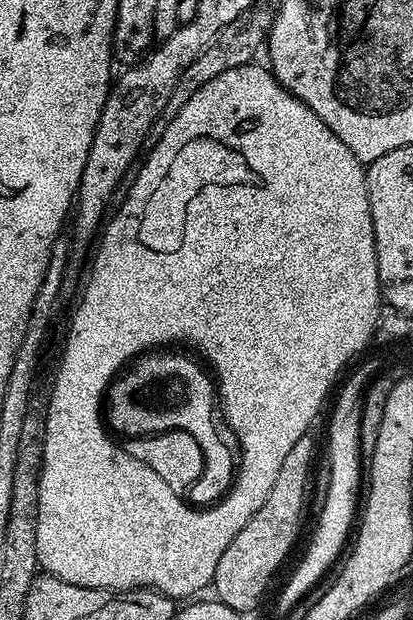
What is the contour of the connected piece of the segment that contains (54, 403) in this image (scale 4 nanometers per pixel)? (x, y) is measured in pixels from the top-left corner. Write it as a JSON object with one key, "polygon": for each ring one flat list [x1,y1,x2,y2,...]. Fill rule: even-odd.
{"polygon":[[252,64,252,65,250,65,250,66,238,66,238,67,237,67,237,68,229,68,229,72,221,72,221,76,213,76,213,80,209,80,209,84,205,84,205,85,204,85,204,86,202,86,202,87,201,87,201,88,197,88,197,92,193,92,193,96,189,96,189,100,188,100,188,101,187,101,187,103,186,103,186,104,184,104,184,105,183,105,183,107,182,107,182,108,181,108,181,112,177,112,177,113,176,113,176,114,172,114,172,115,170,115,170,118,169,118,169,121,171,121,171,123,169,123,169,124,168,124,168,126,167,126,167,127,165,127,165,128,164,128,164,130,163,130,163,135,161,135,161,136,160,136,160,138,159,138,159,139,157,139,157,140,156,140,156,142,155,142,155,147,153,147,153,148,152,148,152,150,151,150,151,151,149,151,149,150,150,150,150,149,148,149,148,150,147,150,147,151,146,151,146,154,147,154,147,153,148,153,148,154,147,154,147,159,145,159,145,158,146,158,146,154,145,154,145,157,144,157,144,158,143,158,143,159,142,159,142,162,143,162,143,161,144,161,144,162,143,162,143,167,141,167,141,168,140,168,140,170,139,170,139,175,137,175,137,176,136,176,136,178,135,178,135,179,133,179,133,178,134,178,134,177,132,177,132,178,131,178,131,179,130,179,130,182,131,182,131,181,132,181,132,182,131,182,131,187,129,187,129,186,130,186,130,182,129,182,129,185,128,185,128,186,127,186,127,187,126,187,126,190,127,190,127,189,128,189,128,190,127,190,127,195,125,195,125,196,124,196,124,198,123,198,123,203,121,203,121,204,120,204,120,206,119,206,119,211,117,211,117,212,116,212,116,214,115,214,115,215,113,215,113,214,114,214,114,213,112,213,112,214,111,214,111,215,110,215,110,218,109,218,109,221,108,221,108,222,107,222,107,223,106,223,106,225,104,225,104,226,103,226,103,227,102,227,102,230,101,230,101,235,102,235,102,234,103,234,103,239,101,239,101,240,100,240,100,242,99,242,99,251,97,251,97,252,96,252,96,254,95,254,95,263,93,263,93,264,92,264,92,266,91,266,91,275,89,275,89,276,88,276,88,278,87,278,87,287,85,287,85,288,84,288,84,290,83,290,83,299,81,299,81,300,80,300,80,302,79,302,79,307,77,307,77,308,76,308,76,310,75,310,75,315,73,315,73,316,72,316,72,318,71,318,71,331,69,331,69,332,68,332,68,334,67,334,67,343,65,343,65,344,64,344,64,346,63,346,63,359,61,359,61,360,60,360,60,361,59,361,59,362,57,362,57,369,58,369,58,370,60,370,60,372,65,372,65,374,69,374,69,376,73,376,73,378,53,378,53,385,54,385,54,386,55,386,55,387,57,387,57,388,61,388,61,390,65,390,65,392,49,392,49,397,48,397,48,398,47,398,47,400,48,400,48,402,47,402,47,403,45,403,45,409,46,409,46,411,47,411,47,419,46,419,46,420,45,420,45,436,44,436,44,437,43,437,43,467,42,467,42,468,41,468,41,476,40,476,40,477,39,477,39,503,38,503,38,504,37,504,37,560,38,560,38,561,39,561,39,566,40,566,40,567,42,567,42,569,43,569,43,570,44,570,44,571,46,571,46,573,48,573,48,574,52,574,52,575,53,575,53,576,54,576,54,578,60,578,60,579,61,579,61,580,65,580,65,581,66,581,66,582,68,582,68,583,69,583,69,584,77,584,77,585,78,585,78,586,84,586,84,587,85,587,85,588,101,588,101,589,102,589,102,590,138,590,138,589,140,589,140,588,150,588,150,589,152,589,152,590,160,590,160,592,162,592,162,593,163,593,163,594,166,594,166,595,167,595,167,597,169,597,169,598,174,598,174,599,176,599,176,600,182,600,182,598,187,598,187,597,188,597,188,598,187,598,187,599,190,599,190,598,191,598,191,597,192,597,192,596,195,596,195,595,191,595,191,596,190,596,190,594,195,594,195,593,197,593,197,592,198,592,198,590,203,590,203,589,205,589,205,588,206,588,206,586,207,586,207,589,208,589,208,587,210,587,210,586,211,586,211,585,212,585,212,583,214,583,214,581,215,581,215,573,216,573,216,572,217,572,217,564,218,564,218,562,219,562,219,561,221,561,221,555,222,555,222,554,224,554,224,553,225,553,225,548,229,548,229,544,230,544,230,543,231,543,231,541,232,541,232,540,233,540,233,536,237,536,237,532,241,532,241,528,245,528,245,524,249,524,249,520,253,520,253,512,257,512,257,508,261,508,261,504,265,504,265,499,267,499,267,498,268,498,268,497,269,497,269,491,271,491,271,490,272,490,272,488,273,488,273,484,274,484,274,482,276,482,276,480,277,480,277,476,278,476,278,474,279,474,279,473,280,473,280,472,281,472,281,464,285,464,285,460,286,460,286,458,288,458,288,457,289,457,289,452,293,452,293,444,297,444,297,440,301,440,301,439,302,439,302,438,305,438,305,437,308,437,308,434,309,434,309,431,310,431,310,430,307,430,307,429,309,429,309,428,310,428,310,426,311,426,311,425,313,425,313,424,314,424,314,422,315,422,315,417,317,417,317,416,318,416,318,414,319,414,319,409,321,409,321,408,322,408,322,406,323,406,323,401,325,401,325,400,326,400,326,398,327,398,327,393,329,393,329,392,330,392,330,390,331,390,331,385,333,385,333,384,334,384,334,382,335,382,335,377,337,377,337,376,338,376,338,374,339,374,339,373,341,373,341,372,342,372,342,370,343,370,343,365,345,365,345,364,346,364,346,362,347,362,347,361,349,361,349,360,350,360,350,358,351,358,351,357,353,357,353,356,354,356,354,354,359,354,359,353,361,353,361,352,362,352,362,350,363,350,363,349,365,349,365,348,366,348,366,346,367,346,367,341,369,341,369,342,371,342,371,341,372,341,372,339,374,339,374,337,375,337,375,328,376,328,376,326,377,326,377,324,378,324,378,322,379,322,379,318,380,318,380,315,381,315,381,291,380,291,380,289,379,289,379,273,378,273,378,272,377,272,377,252,376,252,376,251,375,251,375,237,374,237,374,236,373,236,373,220,372,220,372,219,371,219,371,209,370,209,370,208,369,208,369,196,368,196,368,195,367,195,367,171,366,171,366,169,365,169,365,166,364,166,364,163,362,163,362,162,359,162,359,161,358,161,358,160,357,160,357,156,353,156,353,152,349,152,349,148,345,148,345,144,341,144,341,140,337,140,337,136,336,136,336,135,335,135,335,134,334,134,334,133,333,133,333,132,332,132,332,131,331,131,331,130,330,130,330,129,329,129,329,127,328,127,328,126,326,126,326,124,325,124,325,123,323,123,323,121,322,121,322,120,321,120,321,116,317,116,317,115,316,115,316,114,314,114,314,113,313,113,313,112,312,112,312,110,310,110,310,109,309,109,309,107,307,107,307,106,306,106,306,105,305,105,305,104,304,104,304,103,303,103,303,101,301,101,301,100,300,100,300,98,295,98,295,97,294,97,294,96,292,96,292,95,291,95,291,93,289,93,289,92,288,92,288,91,287,91,287,90,286,90,286,89,285,89,285,88,284,88,284,86,283,86,283,85,282,85,282,84,280,84,280,82,278,82,278,81,277,81,277,79,275,79,275,76,274,76,274,74,272,74,272,73,271,73,271,71,270,71,270,69,268,69,268,67,267,67,267,66,266,66,266,65,263,65,263,66,259,66,259,65,260,65,260,64],[123,342,129,342,129,344,133,344,133,347,132,347,132,348,131,348,131,349,130,349,130,350,131,350,131,351,132,351,132,350,143,350,143,349,145,349,145,348,150,348,150,347,152,347,152,345,153,345,153,344,157,344,157,345,159,345,159,346,161,346,161,347,164,347,164,348,174,348,174,347,178,347,178,346,180,346,180,347,190,347,190,349,191,349,191,350,192,350,192,351,194,351,194,353,195,353,195,354,196,354,196,355,198,355,198,357,199,357,199,358,200,358,200,359,202,359,202,361,203,361,203,362,204,362,204,363,206,363,206,365,207,365,207,366,208,366,208,367,209,367,209,370,210,370,210,373,211,373,211,374,212,374,212,375,213,375,213,381,214,381,214,383,215,383,215,385,216,385,216,387,217,387,217,398,218,398,218,401,219,401,219,402,220,402,220,403,221,403,221,414,222,414,222,417,227,417,227,416,233,416,233,424,234,424,234,426,236,426,236,428,237,428,237,429,238,429,238,431,240,431,240,432,241,432,241,437,242,437,242,441,241,441,241,457,242,457,242,463,241,463,241,464,242,464,242,465,243,465,243,473,242,473,242,475,241,475,241,476,240,476,240,478,239,478,239,487,237,487,237,492,236,492,236,494,229,494,229,496,225,496,225,497,224,497,224,498,222,498,222,500,220,500,220,502,217,502,217,503,214,503,214,504,211,504,211,505,208,505,208,507,209,507,209,508,208,508,208,510,194,510,194,508,193,508,193,507,191,507,191,506,186,506,186,504,185,504,185,503,183,503,183,501,184,501,184,499,183,499,183,498,182,498,182,497,180,497,180,495,177,495,177,494,175,494,175,493,174,493,174,492,172,492,172,490,168,490,168,488,167,488,167,485,165,485,165,484,164,484,164,481,163,481,163,480,161,480,161,476,157,476,157,472,156,472,156,471,155,471,155,470,154,470,154,469,153,469,153,468,149,468,149,467,148,467,148,466,147,466,147,465,146,465,146,464,129,464,129,463,127,463,127,462,126,462,126,461,125,461,125,459,124,459,124,457,123,457,123,454,119,454,119,453,117,453,117,454,115,454,115,449,114,449,114,448,113,448,113,447,112,447,112,446,111,446,111,442,107,442,107,438,103,438,103,430,99,430,99,414,95,414,95,406,99,406,99,390,103,390,103,382,107,382,107,374,111,374,111,370,114,370,114,368,115,368,115,366,116,366,116,364,117,364,117,358,118,358,118,356,115,356,115,355,114,355,114,356,109,356,109,352,107,352,107,346,115,346,115,347,117,347,117,348,118,348,118,350,119,350,119,351,121,351,121,344,123,344]]}

